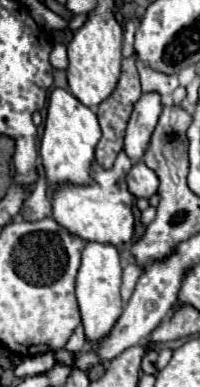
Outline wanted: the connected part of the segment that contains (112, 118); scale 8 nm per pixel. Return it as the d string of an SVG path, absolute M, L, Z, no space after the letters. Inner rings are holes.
M135 54L129 56L127 60L123 60L123 70L121 70L121 76L119 76L119 82L117 82L117 88L113 90L113 94L103 100L97 108L97 118L99 118L99 126L101 126L101 140L95 148L95 160L103 166L103 168L111 168L117 154L123 150L123 136L125 136L125 126L127 126L127 120L129 120L129 114L133 110L133 104L139 100L141 96L141 84L139 84L139 74L137 74L137 68L135 68Z

